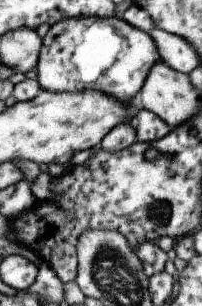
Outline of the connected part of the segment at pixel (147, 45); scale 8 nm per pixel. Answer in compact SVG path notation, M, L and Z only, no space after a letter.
M80 16L61 19L50 26L36 64L37 80L42 90L77 92L94 88L118 101L137 103L138 93L151 69L161 57L148 32L144 32L122 17Z

